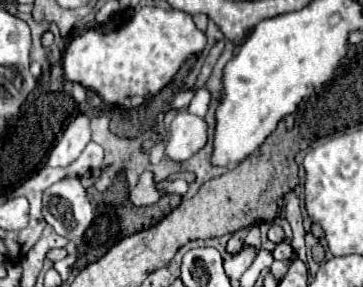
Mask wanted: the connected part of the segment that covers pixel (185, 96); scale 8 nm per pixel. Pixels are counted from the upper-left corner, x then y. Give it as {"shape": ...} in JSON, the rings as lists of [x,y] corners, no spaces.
{"shape":[[[189,87],[189,89],[181,91],[181,93],[177,93],[177,95],[175,95],[175,99],[173,99],[173,103],[171,103],[171,105],[173,105],[173,109],[181,109],[181,107],[185,107],[185,105],[193,99],[195,91],[197,91],[197,89],[191,89],[191,87]]]}

